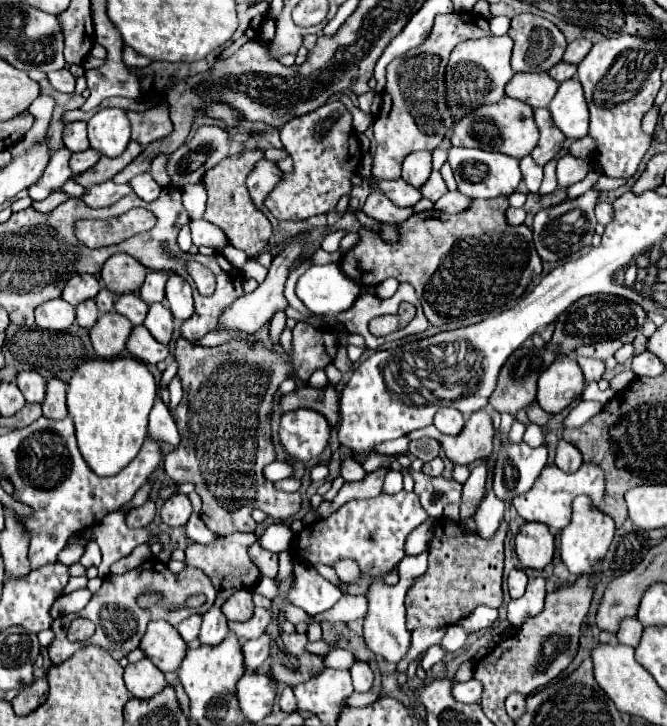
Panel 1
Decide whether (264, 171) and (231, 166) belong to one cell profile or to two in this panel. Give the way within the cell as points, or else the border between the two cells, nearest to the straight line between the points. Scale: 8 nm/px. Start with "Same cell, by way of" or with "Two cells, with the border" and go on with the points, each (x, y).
Two cells, with the border (260, 209), (254, 205), (254, 202), (250, 197), (246, 185), (246, 179), (248, 178), (250, 171), (254, 170), (256, 163), (259, 163), (264, 158)

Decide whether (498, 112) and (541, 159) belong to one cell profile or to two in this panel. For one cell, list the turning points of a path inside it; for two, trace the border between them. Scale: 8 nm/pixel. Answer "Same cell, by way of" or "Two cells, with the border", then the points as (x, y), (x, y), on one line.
Two cells, with the border (531, 155), (531, 152), (534, 150), (534, 147), (536, 147), (539, 141), (539, 129), (534, 119), (535, 110)

